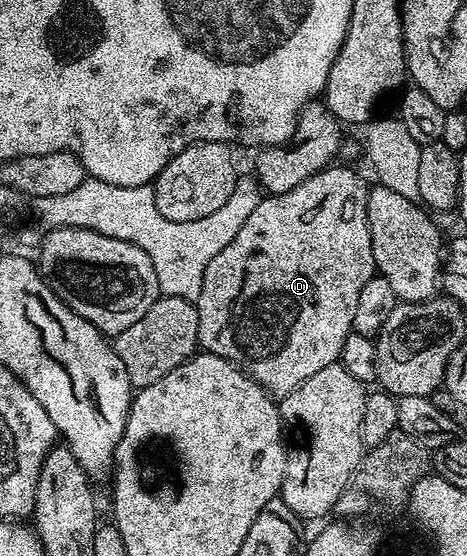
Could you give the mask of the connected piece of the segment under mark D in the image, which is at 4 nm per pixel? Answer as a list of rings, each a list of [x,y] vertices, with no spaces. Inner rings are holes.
[[[331,166],[322,172],[312,174],[300,186],[288,190],[279,196],[273,194],[263,195],[262,200],[252,210],[252,215],[246,219],[244,226],[240,226],[240,231],[212,262],[208,262],[208,270],[204,270],[204,278],[200,286],[200,294],[196,301],[198,305],[198,343],[205,351],[216,354],[235,366],[246,375],[252,377],[261,388],[275,397],[287,396],[300,382],[312,378],[319,370],[324,370],[324,366],[332,366],[339,363],[338,355],[340,350],[344,350],[344,338],[353,329],[352,314],[356,314],[356,298],[360,290],[364,290],[364,282],[368,282],[376,274],[374,266],[374,255],[372,254],[372,238],[368,230],[368,214],[366,213],[366,194],[368,184],[362,181],[362,176],[358,172],[353,172],[350,168],[338,168]]]

